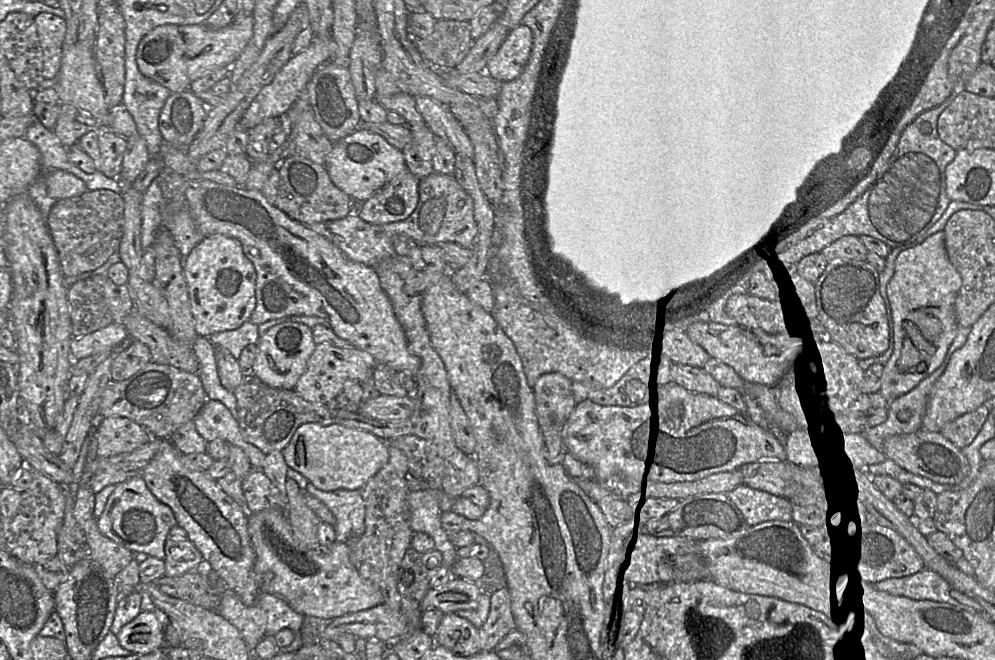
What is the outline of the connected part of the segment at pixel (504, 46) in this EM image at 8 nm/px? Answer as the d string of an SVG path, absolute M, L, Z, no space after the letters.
M518 25L510 30L495 53L489 60L486 73L498 83L516 79L528 62L533 43L530 28Z

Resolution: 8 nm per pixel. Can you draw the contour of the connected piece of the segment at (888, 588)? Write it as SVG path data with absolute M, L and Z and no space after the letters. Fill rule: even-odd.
M925 568L910 576L890 578L874 585L876 589L913 600L945 602L962 610L977 612L950 595L950 584L941 575Z

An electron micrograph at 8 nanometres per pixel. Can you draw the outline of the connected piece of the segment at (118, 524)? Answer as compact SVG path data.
M140 474L116 484L102 515L97 520L99 531L106 537L132 552L142 552L162 560L165 558L164 547L169 530L176 524L171 508L151 493Z

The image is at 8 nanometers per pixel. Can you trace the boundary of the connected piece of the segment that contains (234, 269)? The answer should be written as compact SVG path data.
M222 234L205 237L188 254L183 265L187 283L192 315L195 319L195 330L199 337L208 337L213 333L238 329L249 321L256 306L256 270L253 263L243 252L241 243Z

